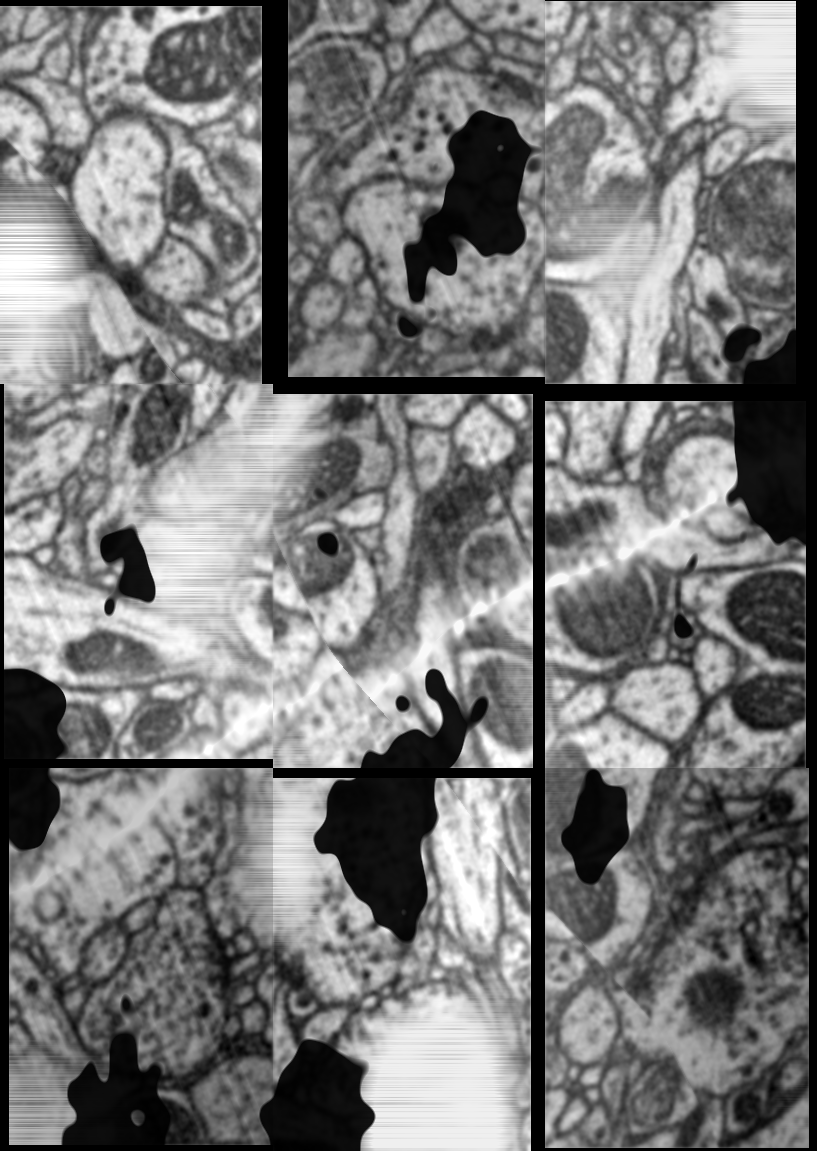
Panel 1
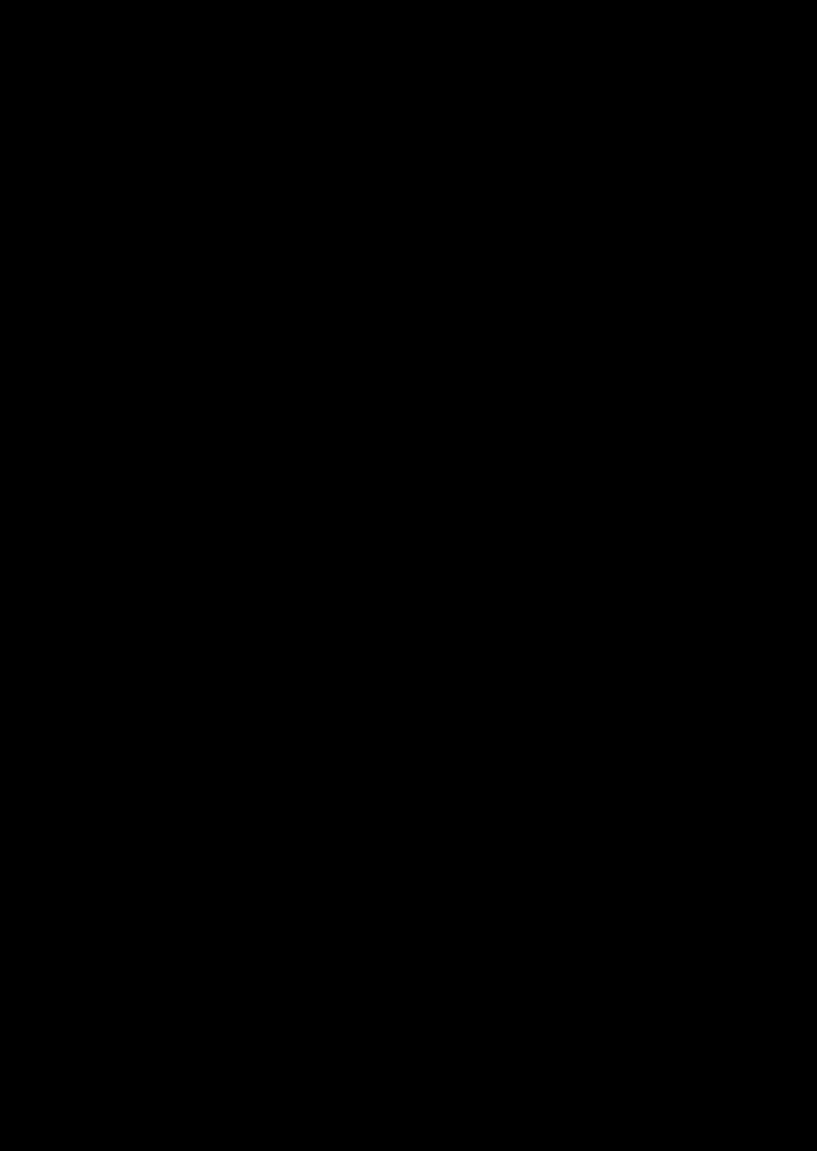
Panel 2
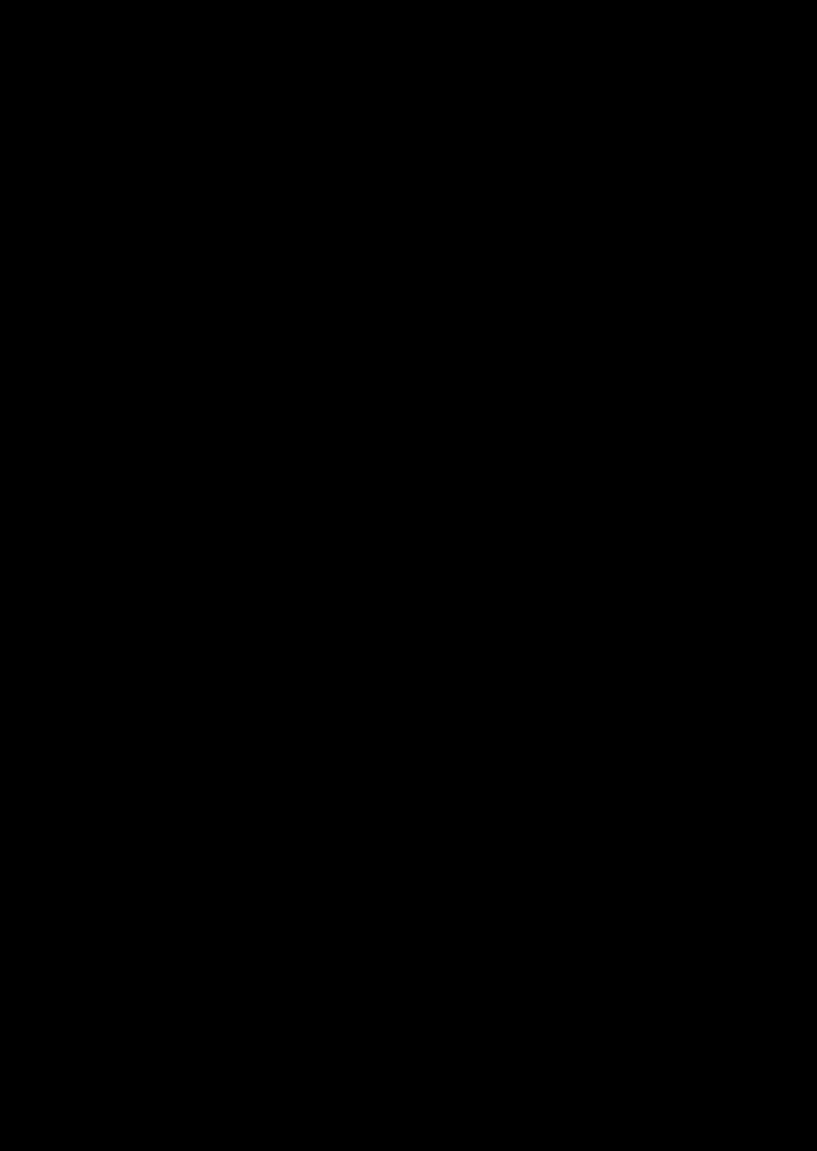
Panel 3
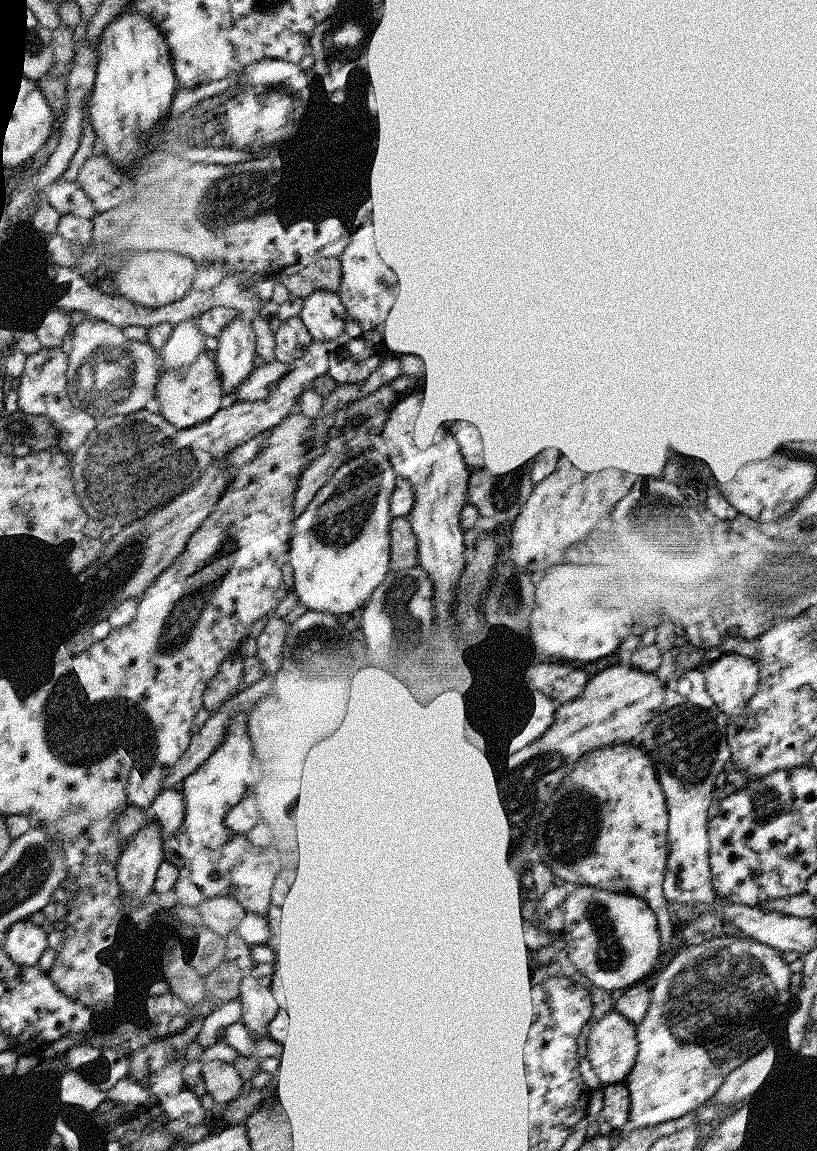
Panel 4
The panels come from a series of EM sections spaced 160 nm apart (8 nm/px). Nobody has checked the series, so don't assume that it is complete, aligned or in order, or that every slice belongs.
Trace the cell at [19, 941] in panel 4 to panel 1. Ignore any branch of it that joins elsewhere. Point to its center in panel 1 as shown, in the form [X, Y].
[20, 982]

